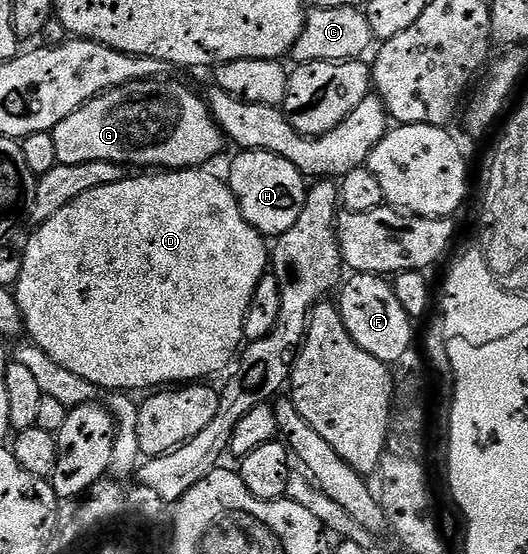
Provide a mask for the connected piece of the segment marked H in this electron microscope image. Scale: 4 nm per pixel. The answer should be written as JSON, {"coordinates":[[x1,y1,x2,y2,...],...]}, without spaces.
{"coordinates":[[240,150,238,154,225,179,237,197,237,205,245,221,249,221,249,225,253,225,253,229,257,229,264,237,284,235,293,229,293,221,301,217,301,209,309,190,308,180,293,164,285,161,285,157,277,153]]}

